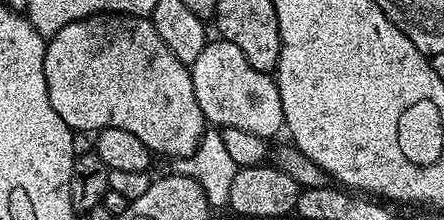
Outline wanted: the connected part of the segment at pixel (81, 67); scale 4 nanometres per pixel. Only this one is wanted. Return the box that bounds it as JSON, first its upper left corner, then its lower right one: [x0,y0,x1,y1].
[45,16,205,160]

